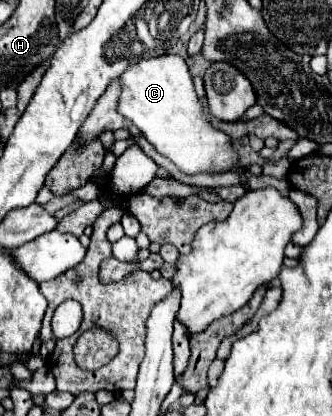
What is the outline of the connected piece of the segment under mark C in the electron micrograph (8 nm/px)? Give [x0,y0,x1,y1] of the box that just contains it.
[119,54,237,174]

